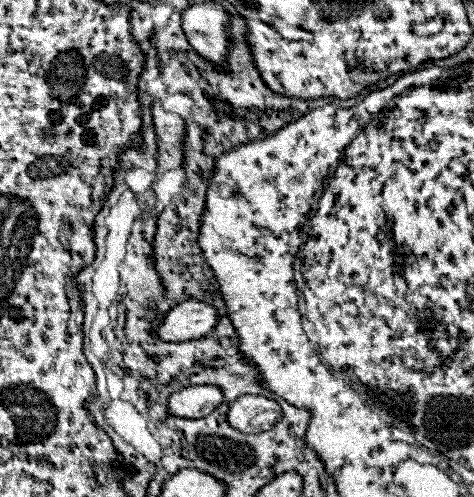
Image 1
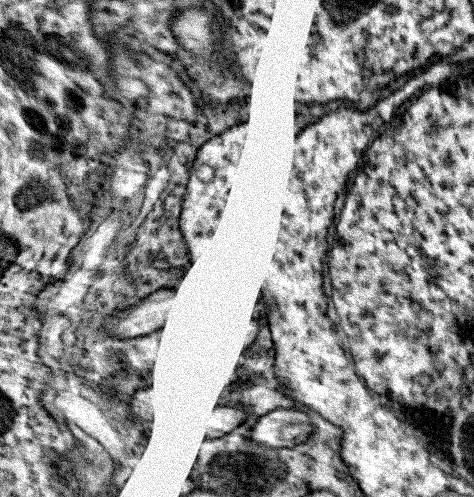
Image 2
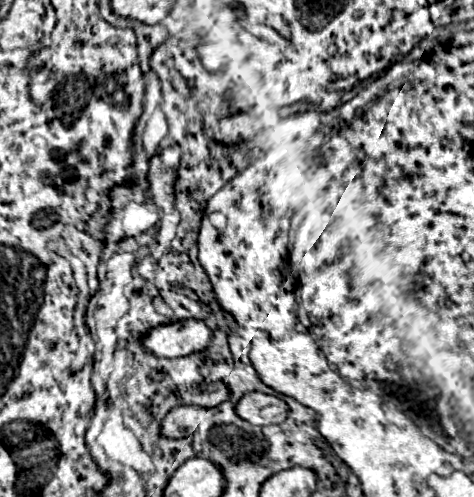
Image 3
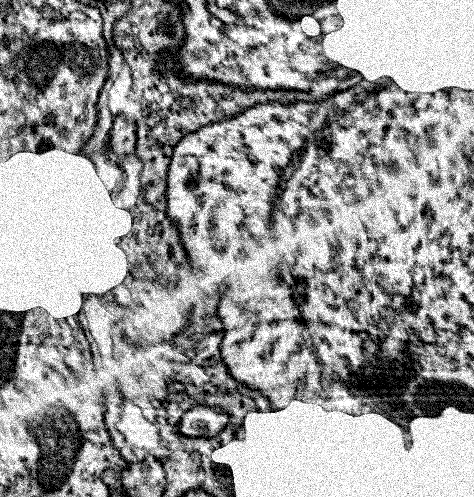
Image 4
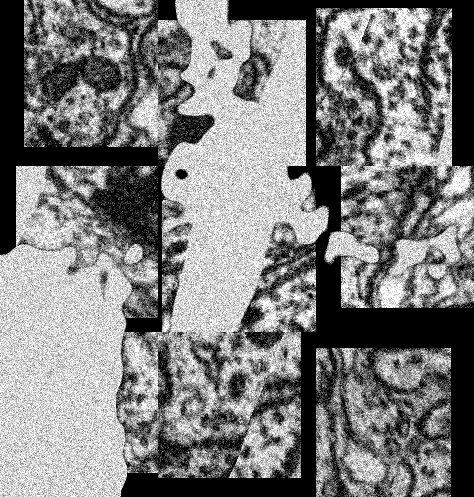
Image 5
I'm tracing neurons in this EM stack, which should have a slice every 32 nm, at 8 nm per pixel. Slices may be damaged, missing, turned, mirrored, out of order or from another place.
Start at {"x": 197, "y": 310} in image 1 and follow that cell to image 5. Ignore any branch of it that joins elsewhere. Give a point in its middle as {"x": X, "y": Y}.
{"x": 409, "y": 369}

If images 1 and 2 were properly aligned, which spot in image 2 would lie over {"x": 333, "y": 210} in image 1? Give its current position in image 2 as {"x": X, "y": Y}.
{"x": 358, "y": 218}

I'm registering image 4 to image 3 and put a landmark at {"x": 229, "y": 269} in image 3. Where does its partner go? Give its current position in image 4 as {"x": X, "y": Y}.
{"x": 204, "y": 219}

